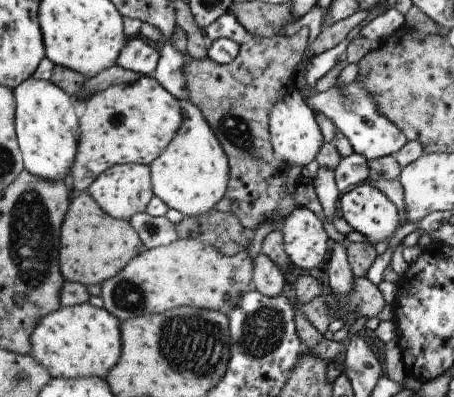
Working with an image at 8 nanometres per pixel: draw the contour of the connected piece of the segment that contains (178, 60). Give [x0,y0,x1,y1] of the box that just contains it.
[152,47,188,101]

